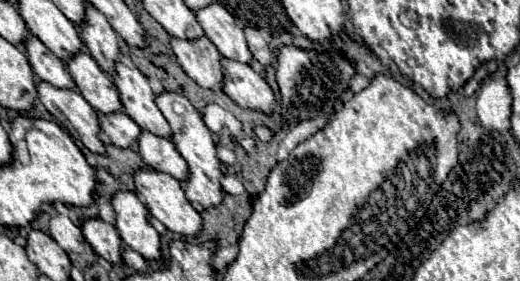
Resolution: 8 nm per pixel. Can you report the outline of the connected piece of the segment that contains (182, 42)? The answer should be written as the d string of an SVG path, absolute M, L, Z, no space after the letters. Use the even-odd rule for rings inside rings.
M172 37L170 45L178 59L178 65L190 79L208 89L222 87L222 67L220 67L222 55L210 43L208 37L198 37L194 41Z

